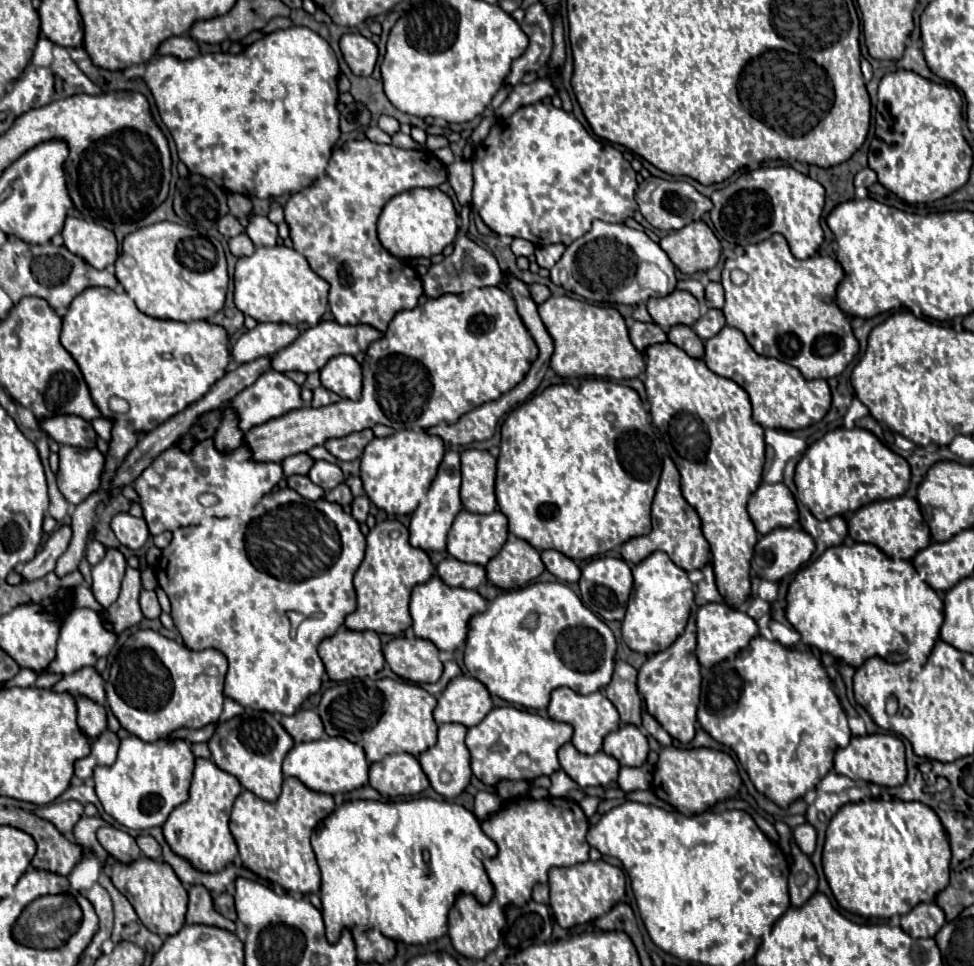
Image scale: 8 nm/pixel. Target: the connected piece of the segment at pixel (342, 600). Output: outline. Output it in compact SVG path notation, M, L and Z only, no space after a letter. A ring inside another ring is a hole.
M280 488L276 492L268 492L258 504L256 508L250 512L248 520L242 518L212 518L206 524L198 524L198 526L184 526L178 528L174 532L172 542L162 550L160 562L156 566L156 578L160 588L168 594L170 604L172 604L172 620L184 640L184 644L190 650L198 650L198 648L218 648L226 660L228 660L228 672L226 672L224 680L224 694L230 696L234 702L238 702L240 706L246 708L254 708L254 710L264 710L264 712L280 712L280 714L294 714L300 704L314 692L320 690L320 680L324 676L324 664L316 652L318 644L324 638L330 638L332 634L336 634L336 628L344 622L346 614L356 610L356 592L352 586L352 574L358 570L358 564L364 558L364 550L366 550L366 538L360 532L358 522L346 514L342 510L342 506L336 506L328 500L320 500L320 502L308 502L308 500L300 500L296 502L296 492L292 488ZM288 610L296 610L302 612L306 618L298 624L296 628L296 636L294 640L288 634Z

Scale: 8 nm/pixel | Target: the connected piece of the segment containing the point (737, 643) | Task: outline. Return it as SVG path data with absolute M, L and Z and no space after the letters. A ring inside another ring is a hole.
M706 604L698 608L696 614L696 626L698 626L698 644L696 644L696 656L700 666L712 668L714 664L722 660L732 660L748 642L758 636L756 622L742 610L732 610L726 604Z

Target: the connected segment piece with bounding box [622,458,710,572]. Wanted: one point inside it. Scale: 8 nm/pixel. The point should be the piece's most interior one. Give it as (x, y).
(676, 530)

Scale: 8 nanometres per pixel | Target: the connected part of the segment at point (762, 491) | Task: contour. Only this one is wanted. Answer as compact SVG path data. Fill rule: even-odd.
M760 484L748 500L748 514L758 534L768 534L774 528L790 528L798 520L798 508L792 492L784 484Z

